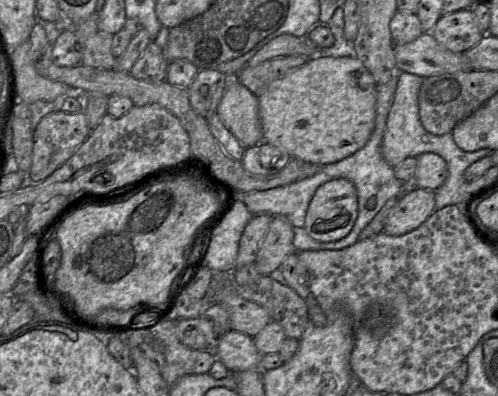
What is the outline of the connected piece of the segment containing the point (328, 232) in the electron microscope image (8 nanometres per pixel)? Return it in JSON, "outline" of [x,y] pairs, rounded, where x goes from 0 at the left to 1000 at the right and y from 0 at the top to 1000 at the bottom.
{"outline":[[[679,449],[647,465],[620,513],[612,551],[612,581],[631,606],[645,614],[679,609],[707,581],[719,545],[717,482],[709,462]]]}

